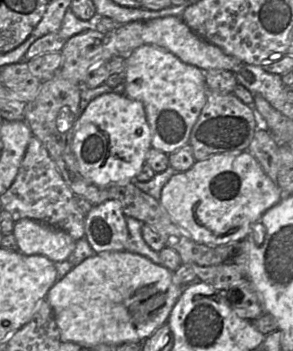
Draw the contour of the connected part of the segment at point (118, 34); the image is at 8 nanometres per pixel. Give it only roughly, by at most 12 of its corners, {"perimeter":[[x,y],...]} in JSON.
{"perimeter":[[179,16],[126,23],[103,45],[126,58],[151,44],[203,71],[244,63],[193,32]]}

